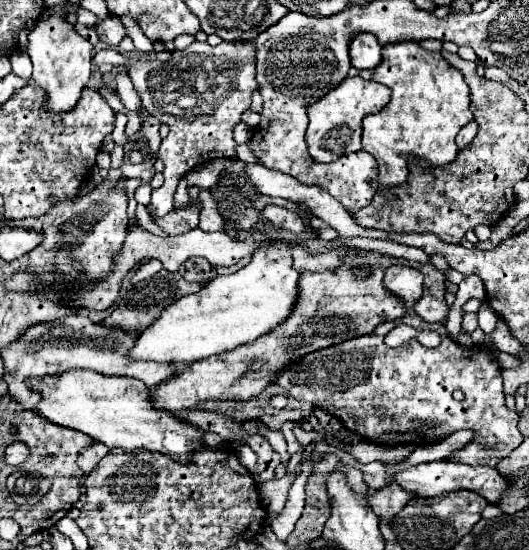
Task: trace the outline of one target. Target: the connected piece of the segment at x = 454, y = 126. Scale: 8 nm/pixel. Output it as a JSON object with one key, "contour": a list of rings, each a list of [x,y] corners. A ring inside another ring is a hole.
{"contour":[[[401,43],[401,45],[385,45],[383,47],[383,61],[373,71],[373,81],[385,85],[391,89],[391,101],[373,115],[367,115],[363,119],[363,149],[371,153],[379,165],[379,185],[381,187],[393,187],[403,185],[407,181],[407,159],[413,153],[413,157],[425,159],[431,167],[433,165],[445,165],[451,163],[457,157],[457,145],[455,135],[463,125],[473,121],[473,113],[469,109],[471,93],[467,83],[463,81],[463,75],[453,69],[441,53],[427,51],[419,43]]]}

